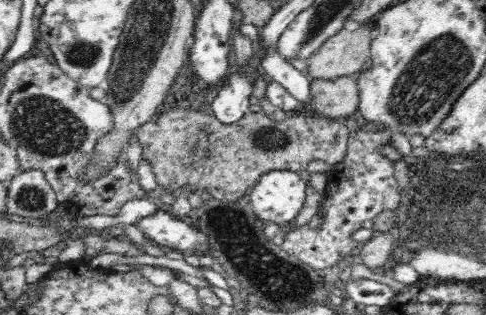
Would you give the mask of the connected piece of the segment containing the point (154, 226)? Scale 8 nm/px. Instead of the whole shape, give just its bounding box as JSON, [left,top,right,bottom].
[135,210,209,254]

